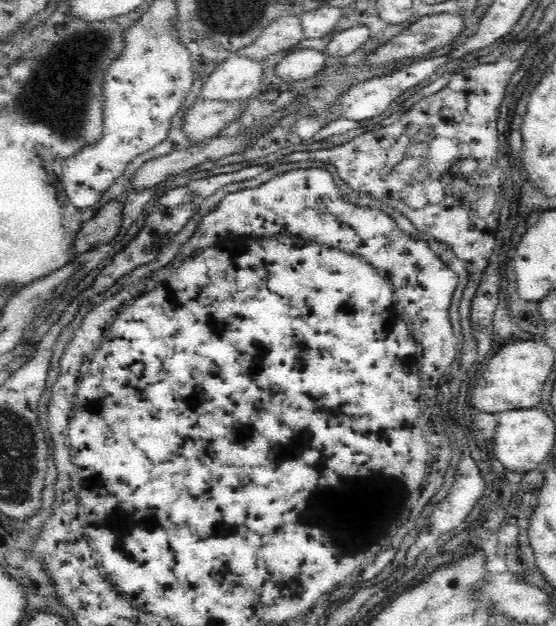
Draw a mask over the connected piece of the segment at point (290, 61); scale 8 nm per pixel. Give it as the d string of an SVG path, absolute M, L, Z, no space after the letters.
M295 48L276 64L275 74L282 80L300 80L315 76L324 67L326 54L310 48Z

